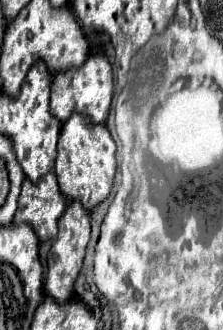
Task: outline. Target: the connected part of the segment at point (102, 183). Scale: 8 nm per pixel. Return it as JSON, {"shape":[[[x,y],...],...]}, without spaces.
{"shape":[[[73,117],[63,125],[59,145],[57,145],[57,163],[55,173],[59,179],[59,191],[83,205],[85,211],[97,207],[103,199],[109,197],[113,179],[115,179],[115,141],[111,139],[105,125],[89,125],[85,117]]]}

